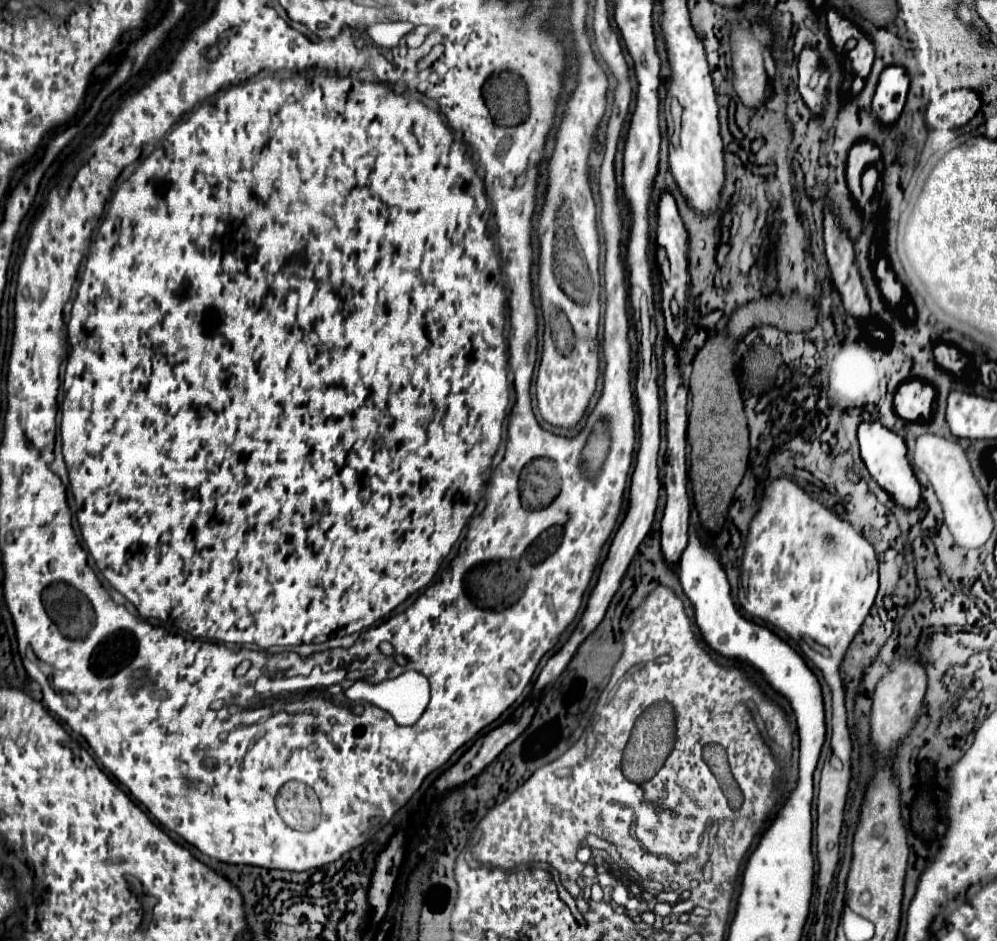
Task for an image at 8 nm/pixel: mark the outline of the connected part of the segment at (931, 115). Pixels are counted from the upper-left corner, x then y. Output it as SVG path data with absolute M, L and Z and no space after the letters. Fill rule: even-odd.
M955 89L939 101L929 103L925 121L931 129L955 129L965 125L981 107L981 99L971 89Z

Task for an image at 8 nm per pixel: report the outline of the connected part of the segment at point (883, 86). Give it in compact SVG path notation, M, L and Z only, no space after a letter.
M891 65L883 71L885 73L881 73L879 77L879 85L871 103L871 111L881 125L889 127L899 119L903 111L907 89L909 89L909 77L905 69L899 65Z

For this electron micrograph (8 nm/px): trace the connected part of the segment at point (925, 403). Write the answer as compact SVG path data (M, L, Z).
M923 379L903 383L895 393L895 411L907 421L925 423L931 419L935 387Z

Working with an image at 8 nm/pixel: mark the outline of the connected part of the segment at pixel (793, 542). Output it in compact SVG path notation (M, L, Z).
M775 479L765 489L761 509L749 525L743 563L749 571L743 609L751 617L759 617L795 639L803 655L823 671L833 693L831 747L843 761L843 767L836 770L824 765L817 797L817 891L821 899L827 899L835 867L839 863L839 835L843 827L845 799L849 795L853 751L839 667L847 647L861 631L861 625L877 597L879 561L871 543L867 543L867 539L857 533L851 523L845 523L819 501L811 499L795 481Z

